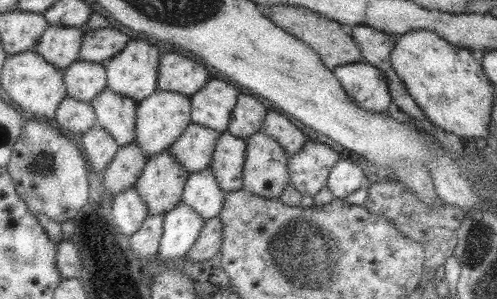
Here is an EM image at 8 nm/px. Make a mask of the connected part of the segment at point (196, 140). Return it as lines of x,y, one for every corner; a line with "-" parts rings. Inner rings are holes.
192,123
185,129
185,133
169,147
170,153
176,159
176,163
186,167
188,173
202,171
212,163
216,140
220,133
209,127

